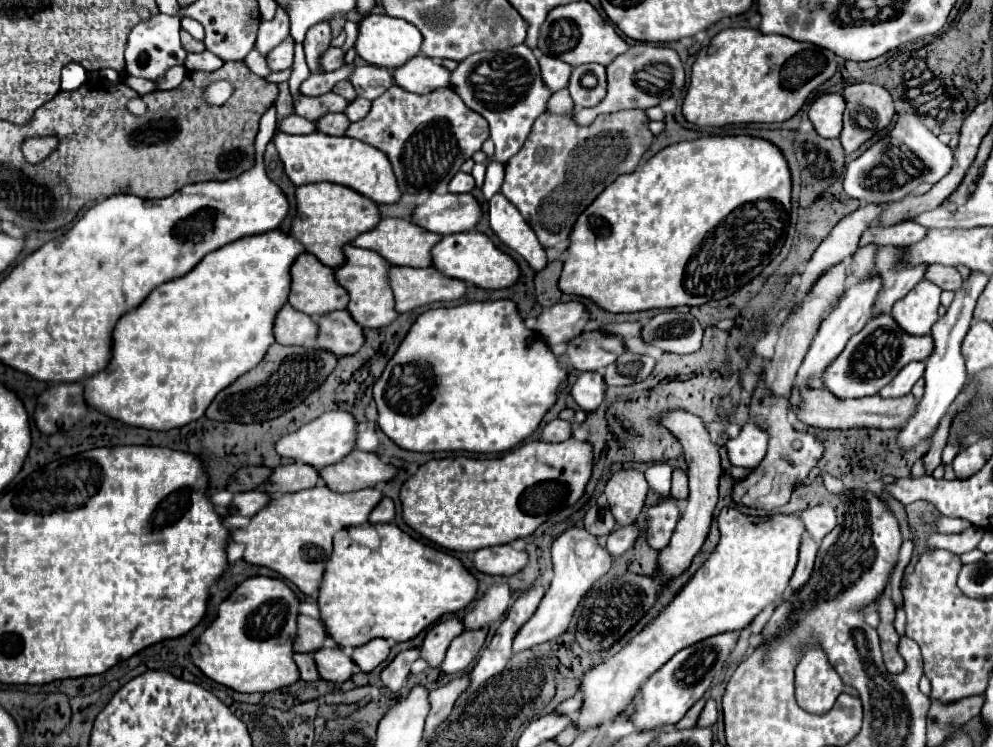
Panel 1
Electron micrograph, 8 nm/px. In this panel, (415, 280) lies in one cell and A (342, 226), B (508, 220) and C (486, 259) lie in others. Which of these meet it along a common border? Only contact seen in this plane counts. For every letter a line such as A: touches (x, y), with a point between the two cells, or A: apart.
A: apart
B: apart
C: touches (449, 276)

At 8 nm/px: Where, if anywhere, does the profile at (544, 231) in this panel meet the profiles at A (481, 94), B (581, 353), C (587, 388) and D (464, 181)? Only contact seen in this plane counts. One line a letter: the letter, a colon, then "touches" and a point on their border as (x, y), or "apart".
A: touches (526, 138)
B: apart
C: apart
D: apart

